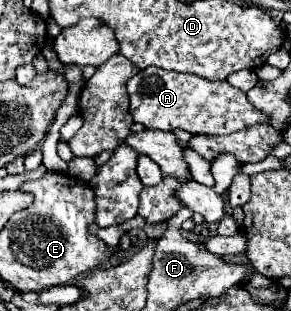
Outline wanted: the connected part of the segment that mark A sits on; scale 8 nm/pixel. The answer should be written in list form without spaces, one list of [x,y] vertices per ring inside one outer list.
[[[162,68],[140,70],[126,84],[130,96],[130,114],[134,122],[148,130],[172,132],[176,128],[190,134],[232,134],[254,124],[272,124],[270,116],[256,110],[246,94],[228,82],[212,82],[192,74],[180,74]]]

